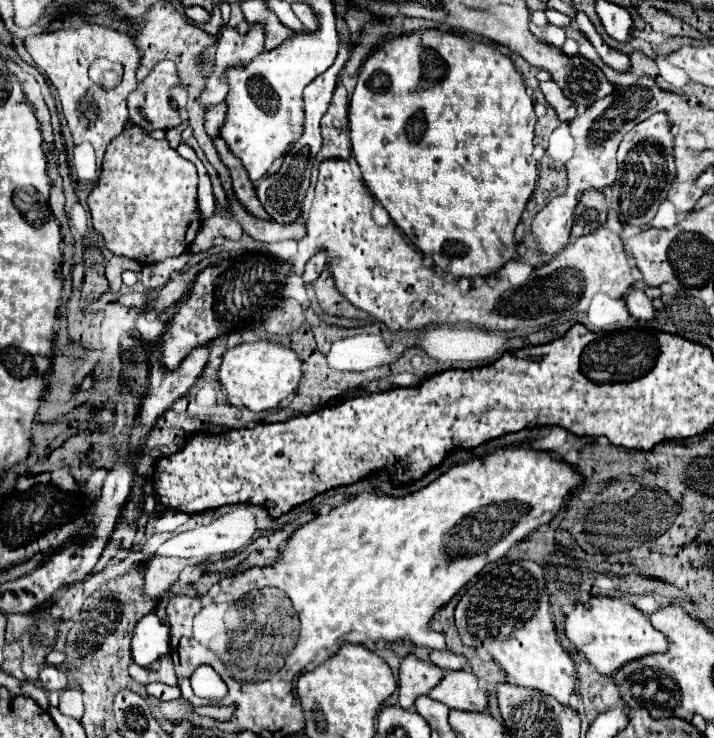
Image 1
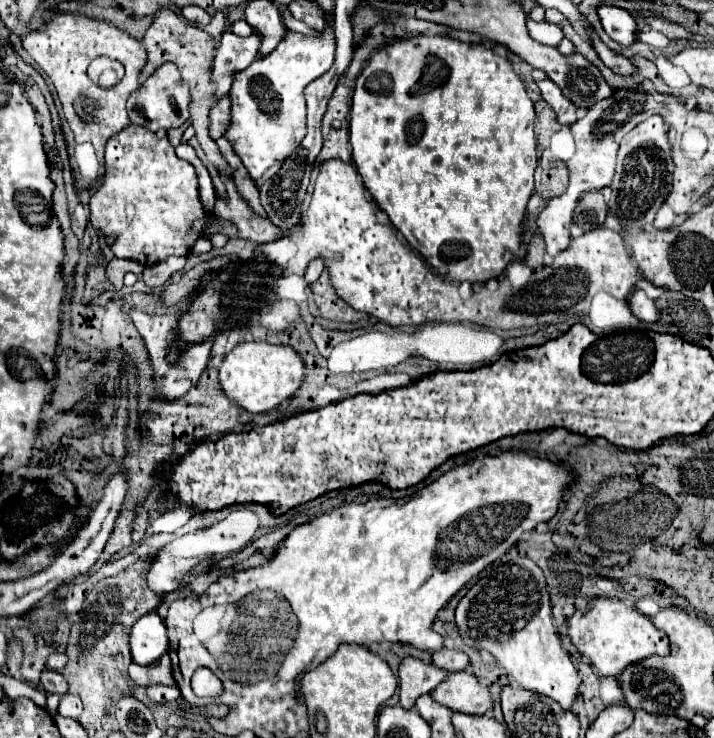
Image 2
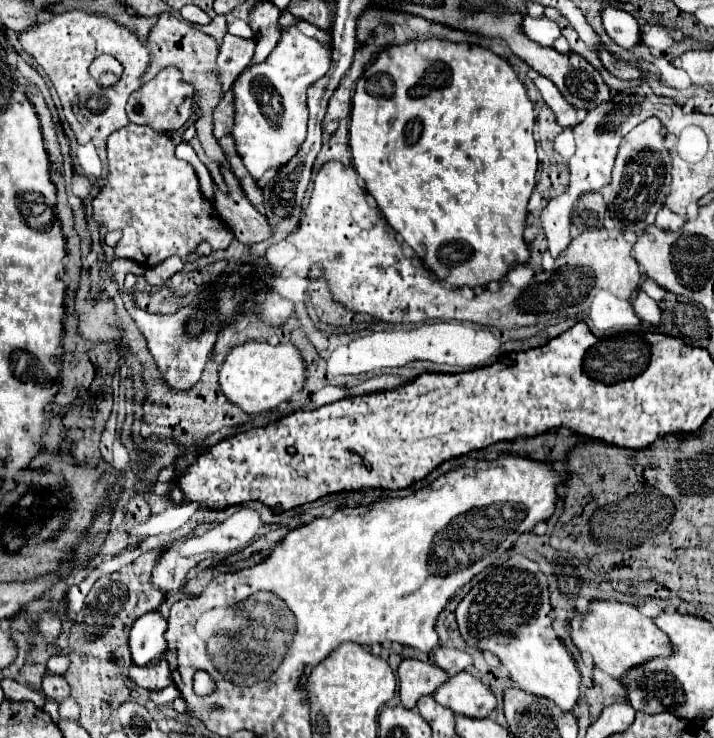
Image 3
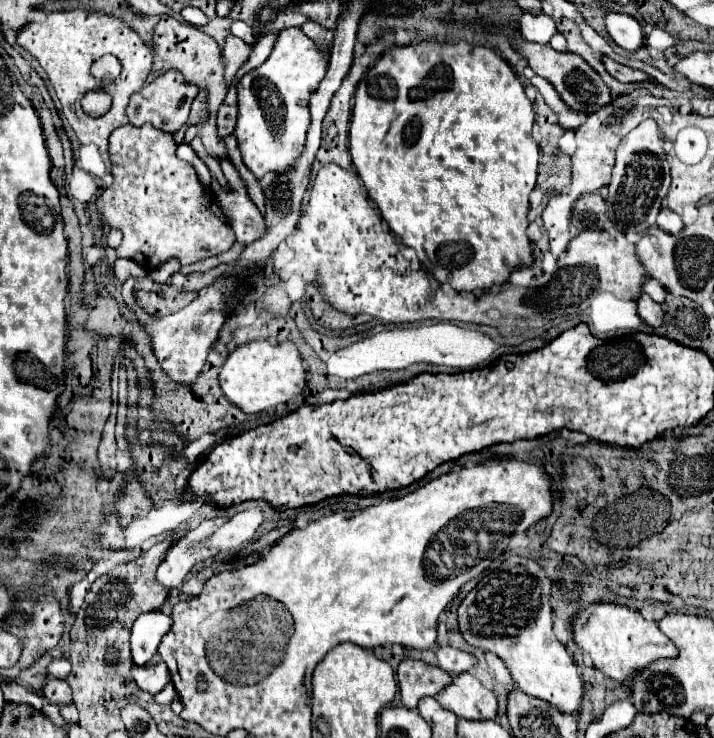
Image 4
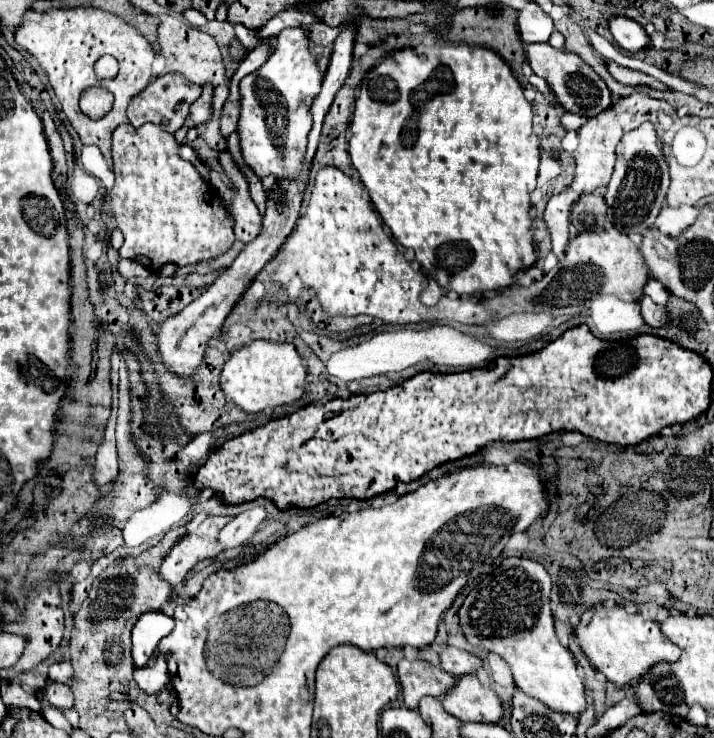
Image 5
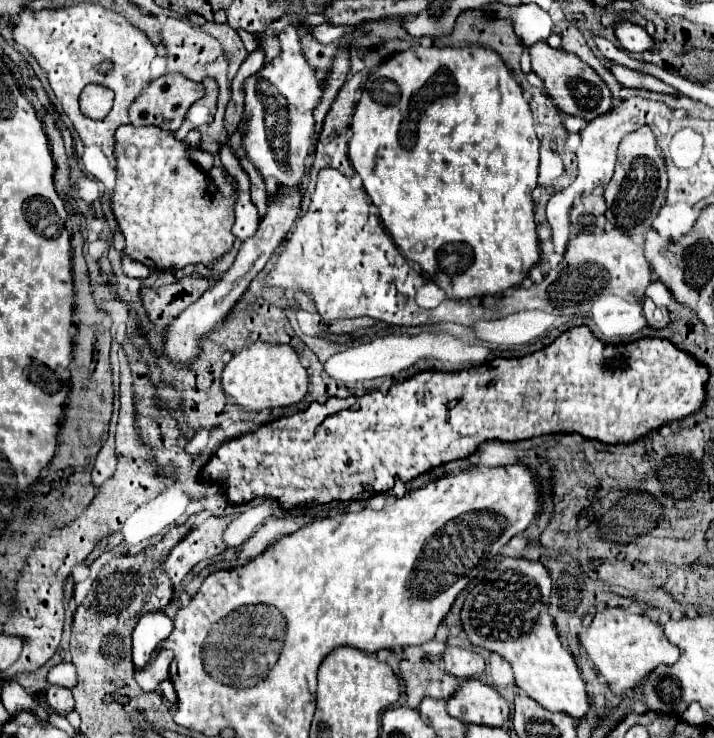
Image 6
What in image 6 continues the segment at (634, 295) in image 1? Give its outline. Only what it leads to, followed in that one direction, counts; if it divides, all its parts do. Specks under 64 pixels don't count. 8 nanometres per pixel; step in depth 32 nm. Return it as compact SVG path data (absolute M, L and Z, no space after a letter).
M650 298L644 300L644 316L646 316L646 320L652 328L664 328L670 322L670 312L668 310L658 310L656 304Z

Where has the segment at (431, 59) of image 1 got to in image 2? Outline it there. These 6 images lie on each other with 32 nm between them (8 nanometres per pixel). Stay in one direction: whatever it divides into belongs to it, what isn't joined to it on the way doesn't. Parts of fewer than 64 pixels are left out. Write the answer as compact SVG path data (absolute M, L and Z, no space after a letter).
M416 36L400 42L390 42L378 54L370 58L366 68L356 80L352 108L350 108L350 144L352 144L352 160L364 180L364 186L388 214L390 224L406 238L406 242L420 254L424 260L450 282L488 282L490 278L498 278L506 266L514 260L526 258L526 248L522 248L520 226L524 222L524 212L528 198L534 192L534 172L536 172L536 140L534 140L534 103L524 88L524 82L514 72L508 58L494 54L492 48L484 48L482 44L458 42L446 36Z

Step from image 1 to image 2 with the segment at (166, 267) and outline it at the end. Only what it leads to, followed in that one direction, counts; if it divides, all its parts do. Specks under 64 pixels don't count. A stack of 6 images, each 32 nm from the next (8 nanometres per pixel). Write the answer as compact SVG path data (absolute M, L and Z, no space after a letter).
M170 256L168 260L164 260L164 262L160 262L160 264L154 264L154 266L144 268L142 280L144 280L148 286L152 286L152 288L160 288L160 286L164 286L164 284L172 278L172 274L180 272L180 270L184 268L184 264L186 264L186 258Z

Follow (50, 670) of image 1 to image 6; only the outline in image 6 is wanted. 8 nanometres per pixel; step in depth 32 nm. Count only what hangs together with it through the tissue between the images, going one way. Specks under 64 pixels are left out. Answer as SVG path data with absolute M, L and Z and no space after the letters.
M48 686L48 690L46 690L46 702L60 716L66 716L68 712L74 710L72 692L68 688L62 688L62 686Z

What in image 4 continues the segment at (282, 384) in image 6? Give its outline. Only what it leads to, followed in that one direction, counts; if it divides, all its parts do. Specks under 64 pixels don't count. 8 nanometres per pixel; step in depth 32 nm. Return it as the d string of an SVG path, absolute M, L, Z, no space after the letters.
M254 340L238 346L228 354L220 370L220 388L224 390L226 398L246 414L258 414L268 408L276 408L278 404L286 404L298 396L304 386L306 370L302 366L298 348L292 342L270 344L268 340Z

